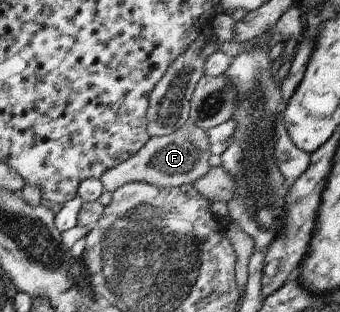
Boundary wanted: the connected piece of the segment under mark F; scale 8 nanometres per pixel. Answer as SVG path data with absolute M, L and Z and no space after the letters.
M185 124L172 134L150 137L149 142L137 154L102 176L103 190L114 193L122 185L131 182L145 182L156 187L177 187L192 184L210 171L210 139L206 130L198 125Z

